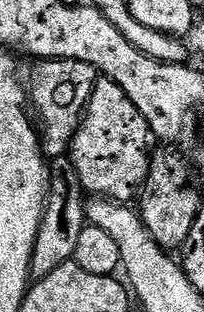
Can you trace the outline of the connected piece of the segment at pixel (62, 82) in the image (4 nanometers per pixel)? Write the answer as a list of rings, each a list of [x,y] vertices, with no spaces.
[[[40,60],[37,65],[32,72],[32,84],[30,80],[30,104],[42,133],[42,151],[49,161],[54,161],[71,149],[72,139],[92,97],[98,73],[94,66],[77,60]]]

